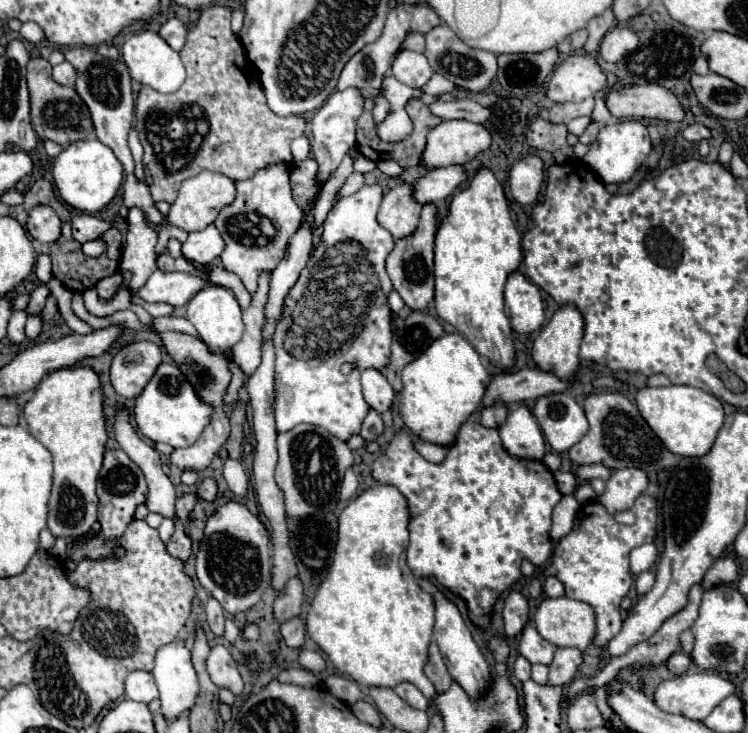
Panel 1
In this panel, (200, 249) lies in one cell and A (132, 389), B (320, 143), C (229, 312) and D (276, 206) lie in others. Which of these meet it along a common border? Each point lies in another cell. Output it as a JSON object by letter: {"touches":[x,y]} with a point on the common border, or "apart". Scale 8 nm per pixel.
{"A":"apart","B":"apart","C":"apart","D":{"touches":[222,238]}}

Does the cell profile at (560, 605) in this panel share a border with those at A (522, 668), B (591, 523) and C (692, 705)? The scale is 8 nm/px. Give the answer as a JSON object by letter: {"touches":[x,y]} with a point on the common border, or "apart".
{"A":"apart","B":{"touches":[591,607]},"C":"apart"}

